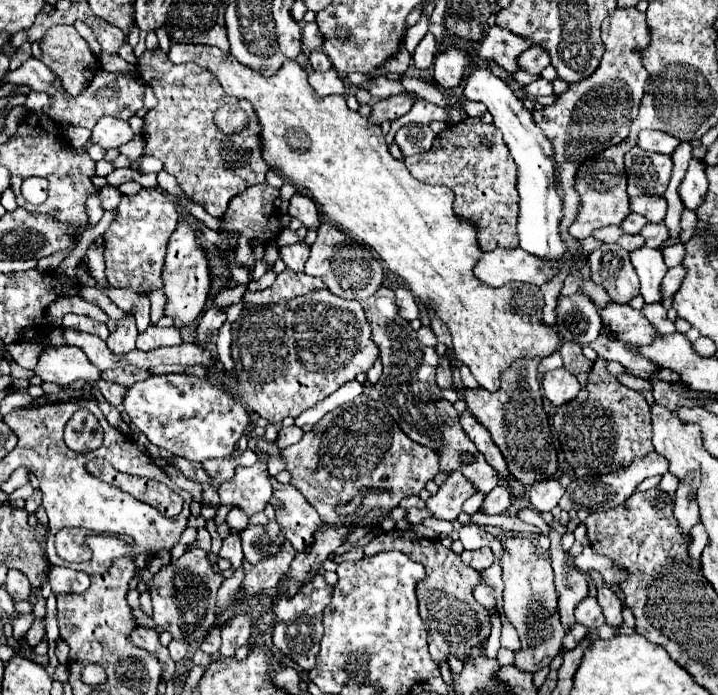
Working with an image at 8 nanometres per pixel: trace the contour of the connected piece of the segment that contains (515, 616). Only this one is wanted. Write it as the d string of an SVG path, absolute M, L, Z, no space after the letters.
M502 533L500 535L504 555L500 559L502 565L502 581L504 581L504 615L516 627L522 643L522 651L516 653L514 665L524 671L540 671L548 667L550 661L560 653L564 629L560 625L558 615L558 591L554 585L554 571L550 565L550 557L538 553L538 547L532 539Z

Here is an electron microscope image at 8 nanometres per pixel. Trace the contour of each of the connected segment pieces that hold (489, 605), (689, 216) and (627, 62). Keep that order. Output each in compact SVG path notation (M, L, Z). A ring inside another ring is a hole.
M480 579L480 583L474 587L474 599L488 611L488 615L494 615L494 613L500 615L498 601L496 601L496 597L494 597L494 587L486 585L482 579Z
M688 209L682 211L682 217L680 217L680 237L678 237L680 243L686 243L692 237L696 221L698 221L698 217L696 217L694 211L688 211Z
M636 7L614 9L602 23L602 41L606 43L606 53L596 69L596 75L580 83L570 83L570 89L560 95L554 105L532 111L536 125L556 147L556 187L560 187L560 195L564 195L564 241L568 243L568 255L560 263L570 259L580 247L580 243L572 243L572 237L568 235L568 225L572 223L580 203L574 189L576 169L590 153L600 153L628 137L644 95L644 83L648 81L648 71L642 67L642 53L650 43L644 13L636 11Z

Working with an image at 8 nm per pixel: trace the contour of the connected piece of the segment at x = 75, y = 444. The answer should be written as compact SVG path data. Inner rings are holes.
M80 409L66 423L64 441L76 453L94 451L94 449L98 449L102 445L102 427L100 427L98 419L90 411Z

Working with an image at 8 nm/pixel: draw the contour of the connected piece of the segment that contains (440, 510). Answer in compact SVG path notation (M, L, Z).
M454 471L452 477L426 501L426 507L434 513L434 517L444 521L456 521L462 503L476 493L476 487L462 475L462 471Z

